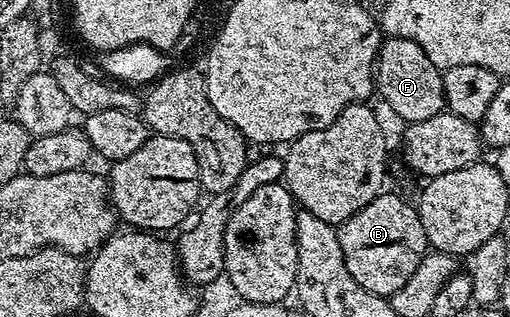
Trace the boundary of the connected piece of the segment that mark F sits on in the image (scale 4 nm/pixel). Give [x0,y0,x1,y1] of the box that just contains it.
[375,37,445,123]

